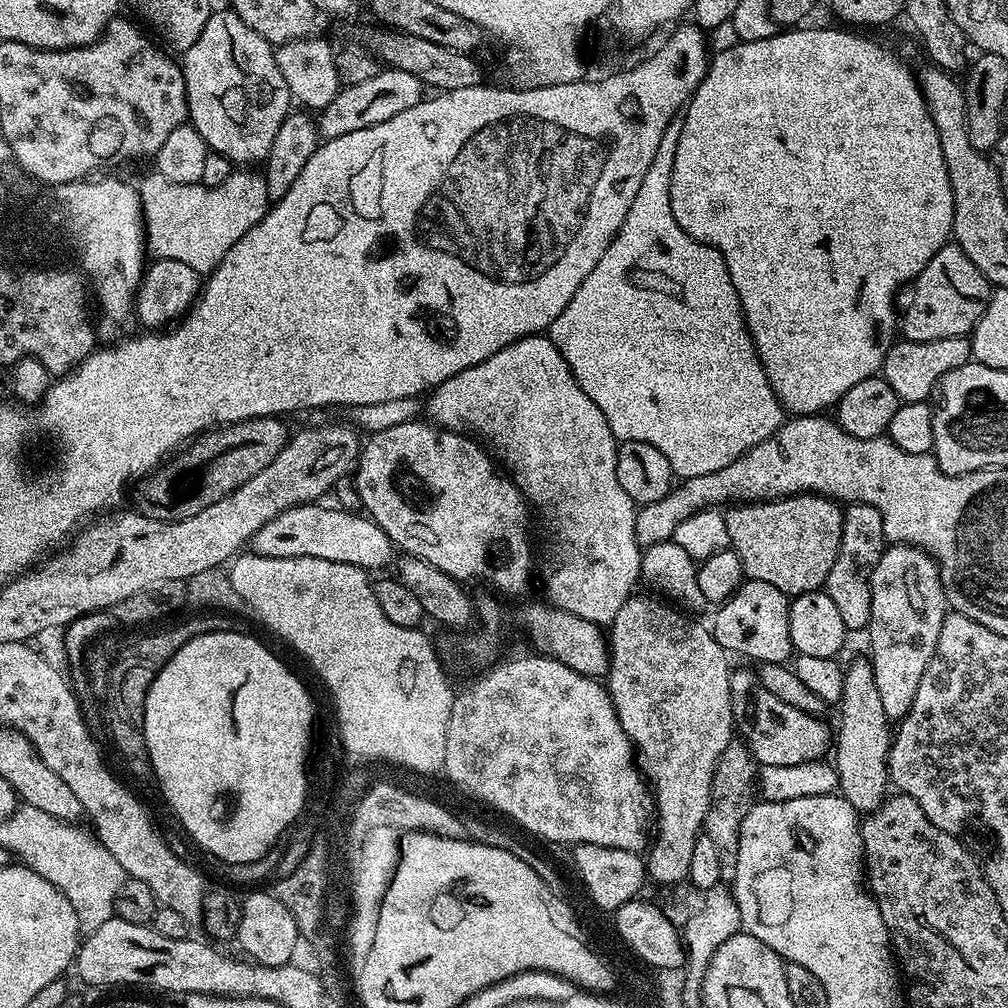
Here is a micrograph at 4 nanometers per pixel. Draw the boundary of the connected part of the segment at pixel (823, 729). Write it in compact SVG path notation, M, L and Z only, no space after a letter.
M733 671L729 678L730 690L732 691L732 718L735 731L739 739L748 748L750 754L756 760L757 765L765 764L801 764L802 762L814 762L824 760L829 755L834 744L834 736L823 723L821 717L811 716L802 710L794 710L794 706L786 706L786 702L774 698L770 690L762 686L759 675L755 671Z

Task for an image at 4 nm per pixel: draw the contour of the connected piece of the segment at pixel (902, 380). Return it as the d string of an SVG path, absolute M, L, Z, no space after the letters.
M968 336L954 338L938 338L934 342L914 342L901 339L893 343L892 349L886 354L882 375L886 382L890 382L890 390L898 394L898 398L905 404L910 402L925 402L928 395L937 391L940 380L950 370L958 370L958 366L972 360L972 341Z

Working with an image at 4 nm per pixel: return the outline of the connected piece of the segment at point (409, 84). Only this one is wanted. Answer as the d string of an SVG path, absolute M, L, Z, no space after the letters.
M388 66L374 74L374 78L366 78L366 82L354 82L341 87L330 106L319 109L318 131L324 140L342 138L342 134L354 134L354 130L378 126L378 122L386 122L386 118L394 118L394 114L402 114L402 110L418 106L425 96L426 84L421 77Z

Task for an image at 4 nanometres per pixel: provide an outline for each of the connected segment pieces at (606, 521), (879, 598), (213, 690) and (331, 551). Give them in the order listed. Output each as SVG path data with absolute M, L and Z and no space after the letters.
M544 334L524 336L520 340L515 340L513 344L507 344L502 350L498 350L498 354L486 358L486 362L478 362L478 366L462 370L458 374L454 374L454 378L446 378L446 382L436 385L427 397L426 416L431 423L441 428L446 428L450 432L463 432L477 441L483 442L489 449L496 448L495 455L498 457L499 463L506 469L507 475L523 492L524 499L528 501L529 505L535 511L536 508L540 511L540 516L544 519L549 534L552 535L552 541L549 542L548 549L544 552L544 565L541 568L539 565L538 568L539 575L540 572L544 575L544 592L548 595L547 603L551 607L561 608L563 612L569 612L578 618L586 618L586 622L594 622L601 626L612 625L618 610L622 609L622 604L626 603L628 598L637 591L636 584L641 583L642 549L640 543L636 541L638 505L632 501L630 494L626 494L626 490L622 490L622 485L618 482L618 470L616 469L618 441L606 422L606 414L602 414L602 410L598 410L598 406L594 406L594 402L590 402L590 398L586 398L586 394L578 386L570 366L562 358L562 354L556 349L554 342Z
M911 544L885 547L872 575L872 605L866 637L872 647L870 663L874 682L878 682L878 698L882 698L882 710L886 710L889 721L899 722L910 710L914 694L918 694L918 682L922 682L930 658L934 658L938 630L945 615L944 587L936 561Z
M229 630L227 632L211 632L210 634L202 634L198 638L190 638L190 642L186 642L186 646L182 646L168 659L160 672L154 678L154 682L150 686L150 690L146 694L146 706L144 707L144 741L148 747L148 757L152 763L152 776L154 780L160 783L160 792L164 795L166 803L172 807L174 815L180 819L182 827L188 831L188 836L200 848L205 848L212 856L217 856L217 861L225 864L230 863L254 863L263 861L263 856L272 848L272 843L287 830L288 827L295 825L296 808L300 808L300 800L302 799L302 790L304 783L300 777L300 752L304 752L304 732L308 732L308 696L304 696L304 691L300 689L300 684L296 684L296 680L292 680L292 676L288 676L288 672L284 672L284 668L280 668L280 664L276 664L275 651L267 648L260 640L255 640L252 636L247 636L244 632L236 632L237 630Z
M320 502L300 504L270 518L252 537L251 551L270 558L322 558L365 570L384 568L391 562L392 539L371 518L360 512L344 512L337 506L323 508L322 505Z

